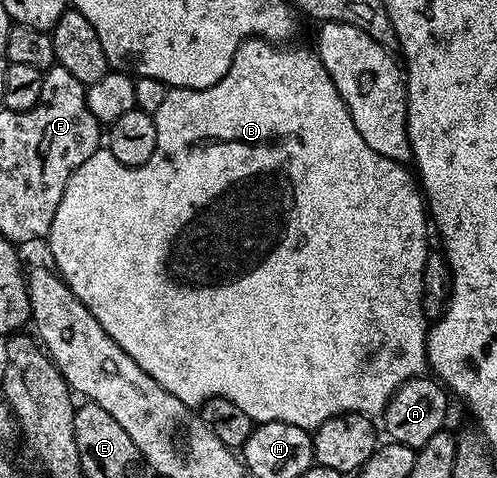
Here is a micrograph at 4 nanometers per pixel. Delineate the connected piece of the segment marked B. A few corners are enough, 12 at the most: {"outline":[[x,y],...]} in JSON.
{"outline":[[311,49],[169,89],[55,269],[187,406],[428,366],[426,202]]}

